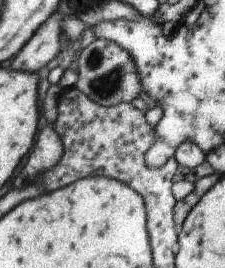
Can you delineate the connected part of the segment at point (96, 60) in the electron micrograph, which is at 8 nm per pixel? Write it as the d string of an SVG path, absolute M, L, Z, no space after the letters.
M95 39L81 50L75 71L77 82L74 88L103 107L115 106L119 102L131 103L133 98L138 98L141 91L135 66L131 64L131 56L127 56L127 52L121 50L117 44L105 40Z

